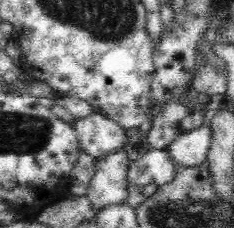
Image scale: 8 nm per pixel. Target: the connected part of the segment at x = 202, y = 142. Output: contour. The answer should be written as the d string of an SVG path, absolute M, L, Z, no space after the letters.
M202 125L195 130L181 132L166 148L171 163L177 167L196 167L206 160L211 140L211 127Z

